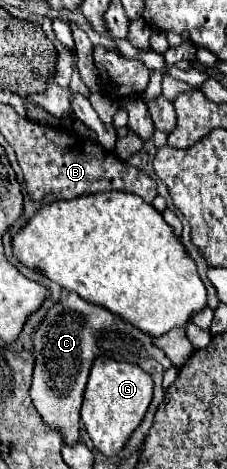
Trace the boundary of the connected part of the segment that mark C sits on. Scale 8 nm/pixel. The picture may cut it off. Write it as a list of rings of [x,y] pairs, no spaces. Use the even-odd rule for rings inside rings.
[[[69,293],[63,303],[51,307],[41,327],[33,333],[35,373],[31,385],[31,399],[35,409],[43,415],[47,425],[61,429],[65,443],[77,441],[83,391],[87,385],[89,369],[95,357],[101,355],[101,341],[111,341],[111,359],[139,363],[147,357],[161,363],[163,369],[171,367],[165,351],[155,345],[151,335],[139,331],[135,325],[123,321],[119,315],[107,311],[105,307],[89,303],[77,293]]]

